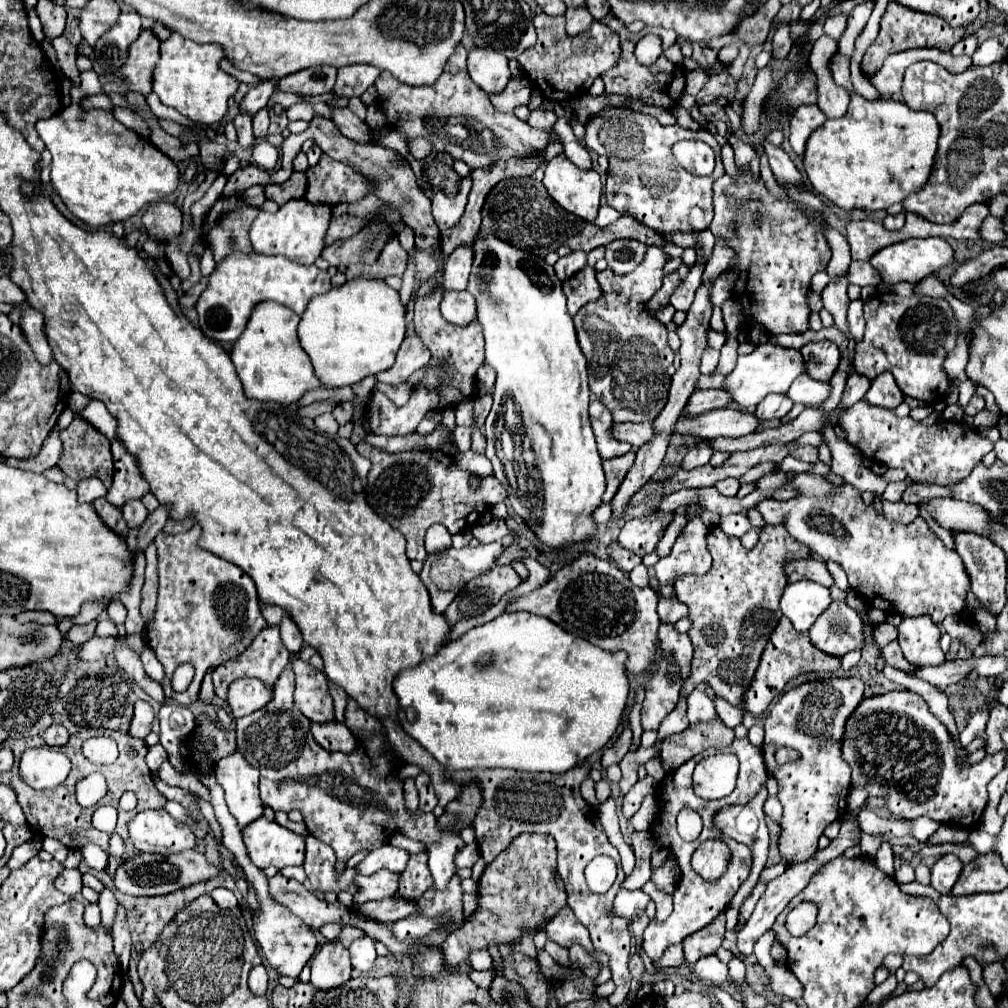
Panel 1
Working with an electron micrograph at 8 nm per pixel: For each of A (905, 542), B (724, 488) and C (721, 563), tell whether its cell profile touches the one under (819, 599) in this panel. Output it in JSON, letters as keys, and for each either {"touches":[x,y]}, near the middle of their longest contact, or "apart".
{"A":"apart","B":"apart","C":{"touches":[780,599]}}

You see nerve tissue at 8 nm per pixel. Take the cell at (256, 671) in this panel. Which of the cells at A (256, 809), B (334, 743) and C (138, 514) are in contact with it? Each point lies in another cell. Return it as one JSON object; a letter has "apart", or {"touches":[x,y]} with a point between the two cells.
{"A":"apart","B":"apart","C":"apart"}

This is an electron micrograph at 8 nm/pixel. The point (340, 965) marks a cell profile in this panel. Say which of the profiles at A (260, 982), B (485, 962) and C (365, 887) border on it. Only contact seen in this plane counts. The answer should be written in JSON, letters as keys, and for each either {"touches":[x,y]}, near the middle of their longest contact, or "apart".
{"A":"apart","B":"apart","C":"apart"}

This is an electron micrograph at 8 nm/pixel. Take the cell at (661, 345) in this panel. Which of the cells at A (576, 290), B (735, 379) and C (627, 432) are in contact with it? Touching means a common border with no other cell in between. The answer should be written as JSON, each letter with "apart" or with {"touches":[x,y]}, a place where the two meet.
{"A":{"touches":[596,299]},"B":"apart","C":{"touches":[633,422]}}

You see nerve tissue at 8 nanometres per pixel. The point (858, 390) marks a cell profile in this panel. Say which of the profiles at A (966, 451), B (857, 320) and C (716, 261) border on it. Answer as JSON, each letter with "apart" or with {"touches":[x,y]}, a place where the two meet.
{"A":{"touches":[855,403]},"B":"apart","C":"apart"}

